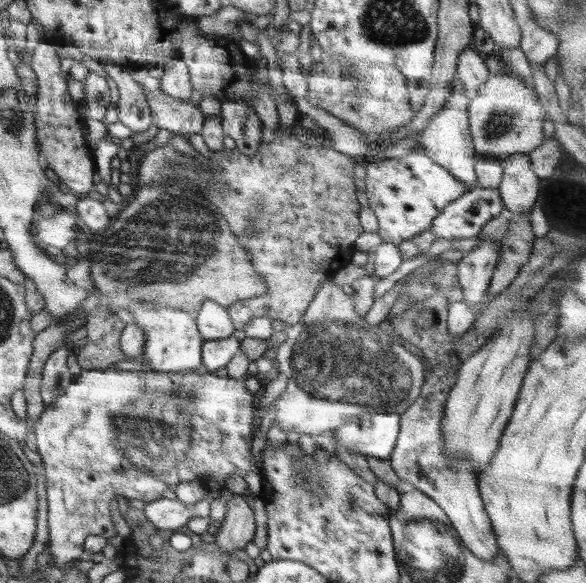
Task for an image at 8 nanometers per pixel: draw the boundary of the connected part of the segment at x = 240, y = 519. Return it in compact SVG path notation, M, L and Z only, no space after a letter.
M231 494L226 503L224 518L219 524L214 543L227 551L244 550L256 532L256 519L248 498Z

